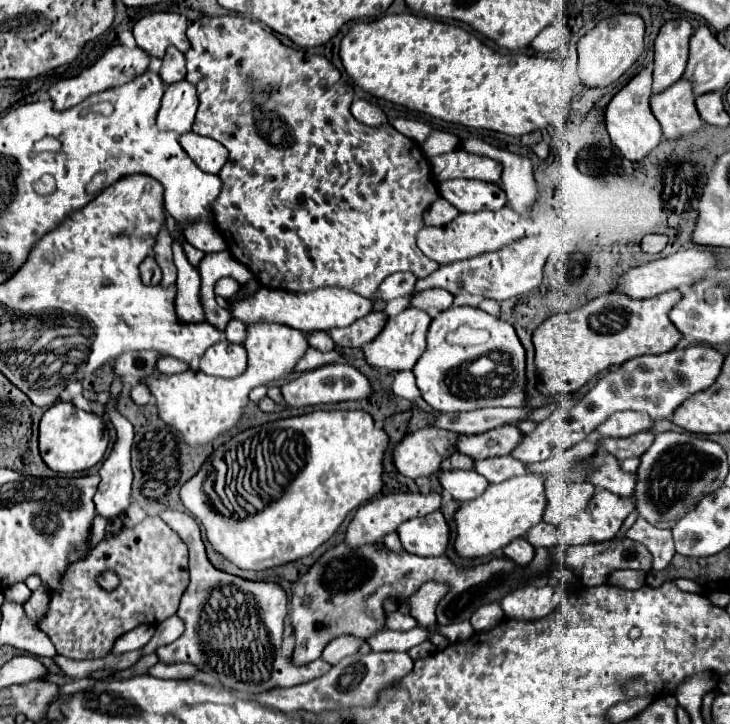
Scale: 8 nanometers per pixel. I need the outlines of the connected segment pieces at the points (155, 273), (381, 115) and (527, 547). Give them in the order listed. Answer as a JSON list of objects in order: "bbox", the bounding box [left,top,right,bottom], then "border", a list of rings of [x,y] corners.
[{"bbox":[140,257,162,285],"border":[[[146,257],[142,263],[140,263],[140,277],[146,285],[158,285],[160,279],[162,279],[162,271],[156,263],[154,257]]]},{"bbox":[352,99,388,127],"border":[[[358,99],[352,103],[352,115],[364,123],[364,125],[370,125],[370,127],[382,127],[382,125],[388,125],[388,117],[386,113],[376,107],[376,105],[370,105],[368,101],[364,99]]]},{"bbox":[504,537,534,565],"border":[[[518,537],[518,539],[514,539],[512,543],[508,543],[504,547],[504,555],[514,559],[516,563],[522,563],[522,565],[526,565],[530,561],[532,551],[534,551],[534,547],[524,537]]]}]

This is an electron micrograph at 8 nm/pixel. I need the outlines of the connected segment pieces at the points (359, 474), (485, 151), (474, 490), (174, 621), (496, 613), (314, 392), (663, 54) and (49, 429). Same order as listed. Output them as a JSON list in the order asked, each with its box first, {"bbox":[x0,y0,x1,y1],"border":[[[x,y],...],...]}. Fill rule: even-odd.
[{"bbox":[180,411,390,571],"border":[[[312,411],[308,415],[266,423],[262,427],[244,431],[244,435],[250,441],[254,441],[256,453],[262,455],[260,463],[266,465],[268,497],[274,497],[272,503],[268,503],[256,515],[248,515],[246,519],[238,521],[220,515],[210,505],[210,497],[204,491],[204,481],[214,469],[212,461],[206,461],[202,469],[180,489],[180,497],[186,509],[196,517],[198,523],[202,523],[204,535],[212,543],[212,547],[242,569],[260,571],[266,567],[284,565],[310,555],[316,547],[326,543],[336,533],[336,529],[342,525],[342,521],[352,509],[372,499],[384,487],[382,483],[384,453],[390,443],[390,437],[384,429],[378,429],[374,425],[372,415],[366,411]]]},{"bbox":[462,137,538,217],"border":[[[477,137],[464,139],[462,147],[468,149],[470,153],[492,157],[492,159],[496,159],[504,165],[502,189],[508,197],[508,207],[514,209],[518,215],[530,217],[530,211],[532,211],[532,207],[538,199],[538,185],[536,185],[536,179],[534,179],[530,159],[514,155],[510,151],[496,149],[496,147],[484,143],[482,139]]]},{"bbox":[440,469,490,503],"border":[[[454,469],[454,471],[440,473],[440,485],[456,501],[466,503],[466,501],[472,501],[478,495],[482,495],[490,483],[488,483],[488,479],[484,479],[476,471],[460,471],[460,469]]]},{"bbox":[142,615,184,655],"border":[[[176,615],[168,617],[166,621],[162,621],[162,623],[156,627],[154,637],[144,645],[142,655],[150,655],[150,653],[154,653],[158,647],[176,641],[176,639],[182,635],[182,631],[184,631],[184,623],[182,623],[182,619],[176,617]]]},{"bbox":[470,603,504,631],"border":[[[492,603],[492,605],[484,605],[480,607],[480,611],[476,611],[470,619],[474,631],[490,631],[494,629],[500,621],[504,619],[504,611],[500,607],[500,603]]]},{"bbox":[282,365,374,407],"border":[[[324,365],[314,371],[306,371],[294,381],[282,385],[282,395],[290,407],[304,407],[304,405],[320,405],[320,403],[338,403],[338,401],[358,401],[368,399],[374,393],[374,387],[366,375],[362,375],[352,365]]]},{"bbox":[652,19,692,93],"border":[[[672,19],[662,25],[654,39],[654,83],[652,93],[662,93],[674,85],[688,61],[688,39],[692,25],[686,19]]]},{"bbox":[40,401,108,473],"border":[[[58,401],[40,419],[40,455],[44,463],[60,473],[74,473],[74,471],[86,471],[94,467],[108,449],[108,435],[106,435],[106,423],[100,415],[82,411],[74,407],[72,403]]]}]

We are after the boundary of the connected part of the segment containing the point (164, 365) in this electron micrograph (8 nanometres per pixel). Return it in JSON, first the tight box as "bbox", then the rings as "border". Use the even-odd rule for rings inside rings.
{"bbox":[156,357,188,375],"border":[[[162,357],[162,359],[156,361],[156,369],[158,369],[160,373],[164,373],[164,375],[172,375],[172,373],[182,373],[182,371],[186,371],[188,365],[182,363],[182,361],[178,361],[178,359],[174,359],[174,357]]]}

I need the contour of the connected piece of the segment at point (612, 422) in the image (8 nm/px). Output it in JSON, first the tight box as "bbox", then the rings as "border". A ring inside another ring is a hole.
{"bbox":[596,411,652,437],"border":[[[620,411],[612,413],[600,427],[596,427],[596,433],[600,437],[628,437],[650,427],[652,419],[648,419],[648,415],[640,415],[634,411]]]}

